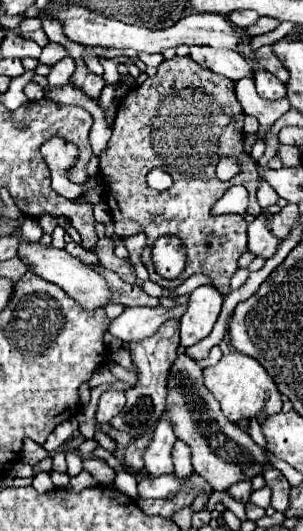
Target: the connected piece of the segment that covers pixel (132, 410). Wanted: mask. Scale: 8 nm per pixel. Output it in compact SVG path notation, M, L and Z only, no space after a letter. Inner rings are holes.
M165 321L155 335L137 343L135 341L129 343L133 367L139 375L139 381L133 389L125 391L127 395L125 409L109 421L115 429L129 433L133 439L143 437L145 433L153 431L153 427L157 425L159 417L165 411L165 381L167 381L173 361L177 359L177 347L179 347L179 321Z

